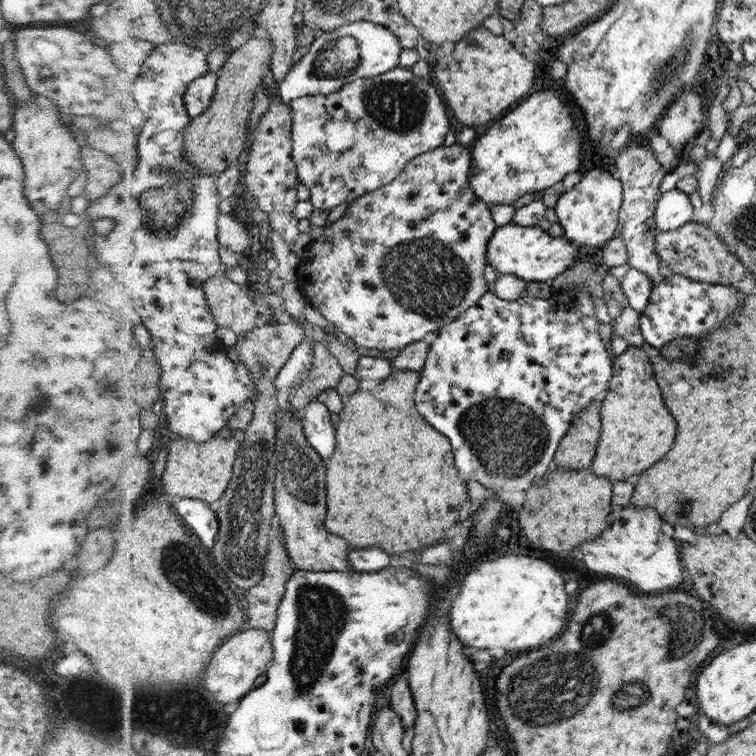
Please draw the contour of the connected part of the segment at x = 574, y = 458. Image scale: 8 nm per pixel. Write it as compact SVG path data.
M591 404L574 419L573 426L557 448L553 464L572 470L590 468L596 458L600 438L600 404Z

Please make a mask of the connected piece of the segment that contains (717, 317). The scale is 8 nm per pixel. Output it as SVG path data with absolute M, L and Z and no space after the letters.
M672 274L655 281L646 308L641 312L641 333L646 346L657 349L679 336L696 338L699 342L710 332L726 324L726 318L741 311L745 296L737 288L722 283L695 281Z

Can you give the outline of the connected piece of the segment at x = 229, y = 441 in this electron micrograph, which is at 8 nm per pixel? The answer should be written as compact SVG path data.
M223 433L208 442L198 442L191 438L180 439L172 444L170 458L164 456L156 465L154 478L160 478L160 486L164 486L170 494L180 494L176 498L193 498L206 502L218 502L224 498L233 482L235 464L241 452L241 443L230 433Z

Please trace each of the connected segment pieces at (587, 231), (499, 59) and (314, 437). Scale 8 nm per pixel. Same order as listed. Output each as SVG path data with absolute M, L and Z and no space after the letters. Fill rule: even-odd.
M592 170L584 174L572 187L572 190L560 195L555 204L558 223L562 226L564 237L574 243L589 246L597 251L597 246L604 246L618 229L618 210L624 202L624 188L616 176L610 176L602 170Z
M478 28L470 32L470 36L464 35L455 42L452 53L436 62L434 76L446 96L446 104L450 104L450 110L454 112L454 118L466 126L480 126L502 116L502 112L518 106L522 98L528 96L534 86L536 68L534 62L528 62L516 52L502 35L494 36L486 28Z
M316 398L303 410L303 421L309 441L314 448L317 448L326 462L328 458L332 458L332 454L338 448L338 434L332 422L332 413L326 403Z

